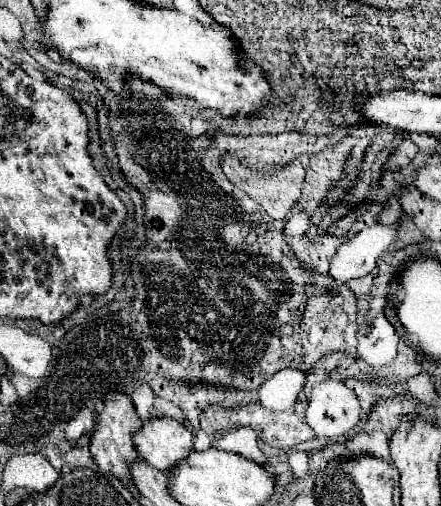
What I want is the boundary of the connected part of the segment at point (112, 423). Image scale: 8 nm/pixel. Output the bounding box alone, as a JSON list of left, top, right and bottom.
[89,391,141,485]

